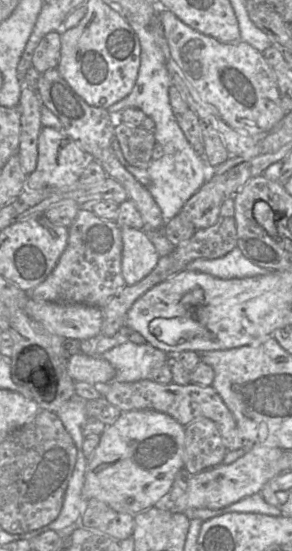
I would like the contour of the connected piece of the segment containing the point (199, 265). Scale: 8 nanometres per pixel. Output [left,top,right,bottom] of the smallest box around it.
[185,247,276,279]

